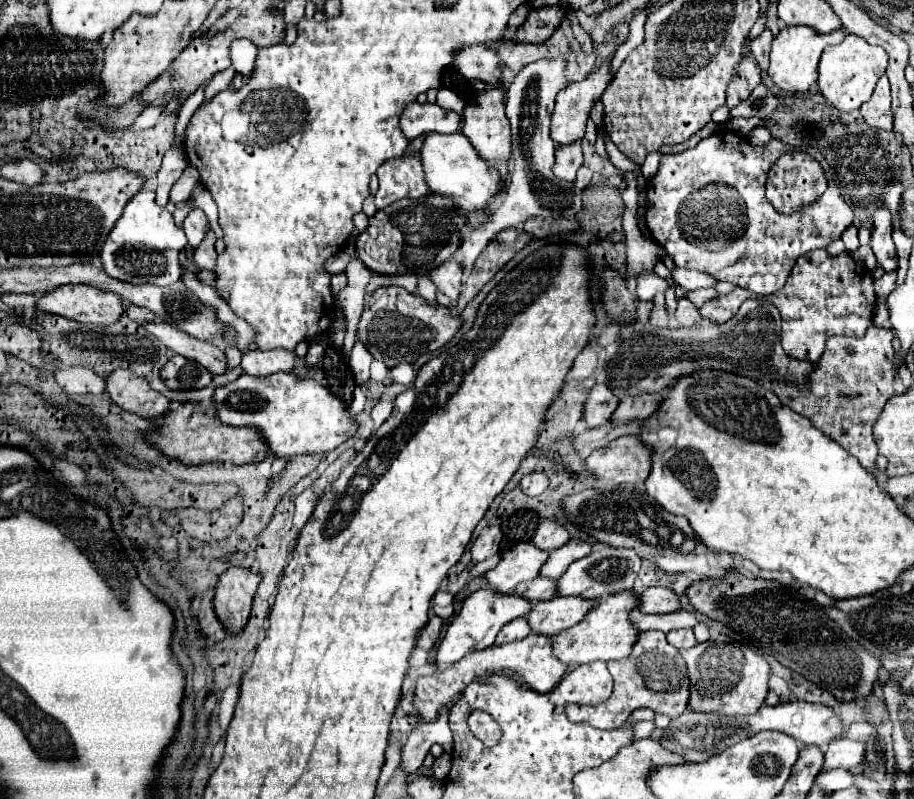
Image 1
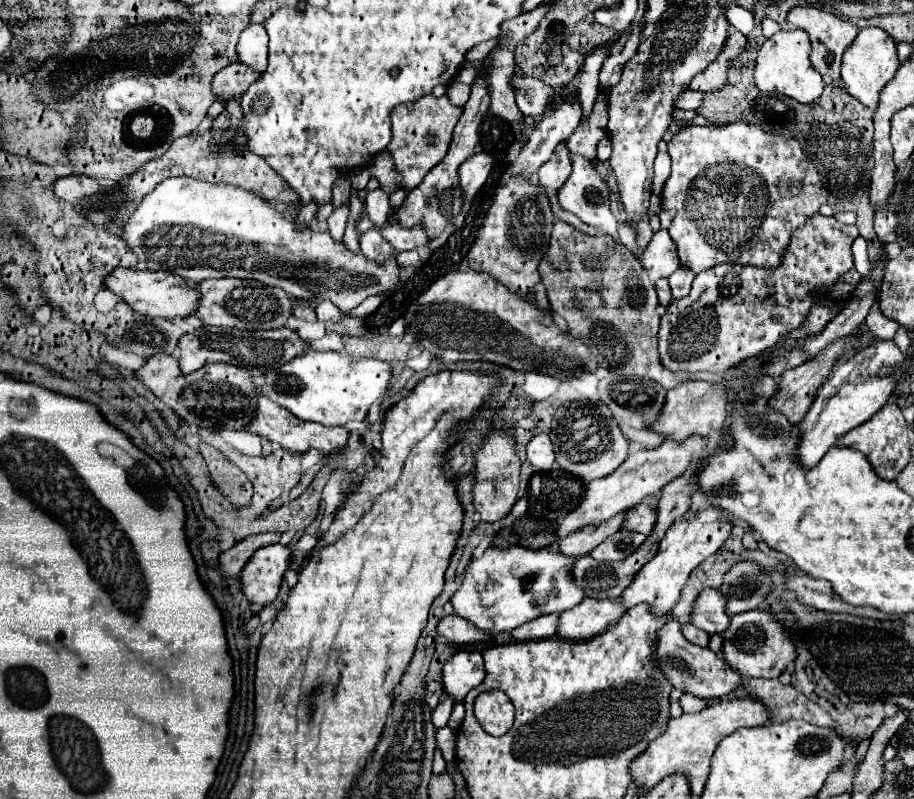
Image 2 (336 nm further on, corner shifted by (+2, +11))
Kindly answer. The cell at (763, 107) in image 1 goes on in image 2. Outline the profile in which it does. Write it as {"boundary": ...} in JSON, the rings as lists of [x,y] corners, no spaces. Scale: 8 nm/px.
{"boundary":[[[689,90],[677,98],[677,106],[683,110],[697,110],[701,104],[701,98],[703,98],[703,94]]]}

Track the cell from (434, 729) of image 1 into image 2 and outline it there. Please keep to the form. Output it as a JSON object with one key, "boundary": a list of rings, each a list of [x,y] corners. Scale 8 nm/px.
{"boundary":[[[459,650],[453,654],[443,668],[445,694],[453,696],[455,702],[463,700],[473,686],[479,686],[485,678],[483,654],[479,650]]]}

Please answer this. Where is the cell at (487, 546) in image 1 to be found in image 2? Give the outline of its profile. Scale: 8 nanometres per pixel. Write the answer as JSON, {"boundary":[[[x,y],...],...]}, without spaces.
{"boundary":[[[495,430],[485,438],[483,450],[475,454],[475,486],[473,486],[473,506],[475,512],[481,516],[483,522],[497,522],[503,516],[507,516],[517,500],[519,492],[519,470],[521,470],[521,460],[515,454],[515,438],[507,430]]]}

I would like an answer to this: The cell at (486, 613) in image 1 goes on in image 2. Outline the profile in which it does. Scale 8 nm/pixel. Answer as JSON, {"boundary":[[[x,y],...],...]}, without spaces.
{"boundary":[[[509,544],[507,548],[489,546],[483,556],[473,558],[465,568],[463,584],[451,598],[451,604],[457,616],[485,632],[511,632],[537,616],[561,614],[585,598],[581,586],[573,582],[573,564],[575,558],[553,548],[533,550],[519,544]]]}

